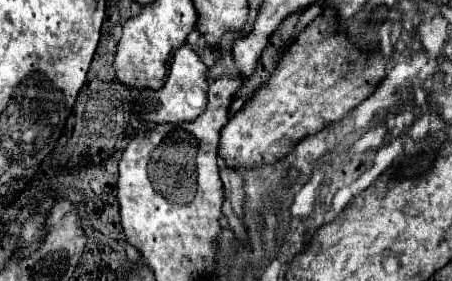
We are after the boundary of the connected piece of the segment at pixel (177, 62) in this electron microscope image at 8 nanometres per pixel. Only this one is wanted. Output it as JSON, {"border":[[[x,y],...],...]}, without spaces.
{"border":[[[181,47],[173,55],[165,85],[159,91],[153,89],[137,91],[137,103],[133,105],[133,109],[145,121],[183,123],[183,121],[193,121],[203,111],[205,103],[207,103],[207,67],[203,65],[203,61],[195,51],[191,51],[189,47]]]}

